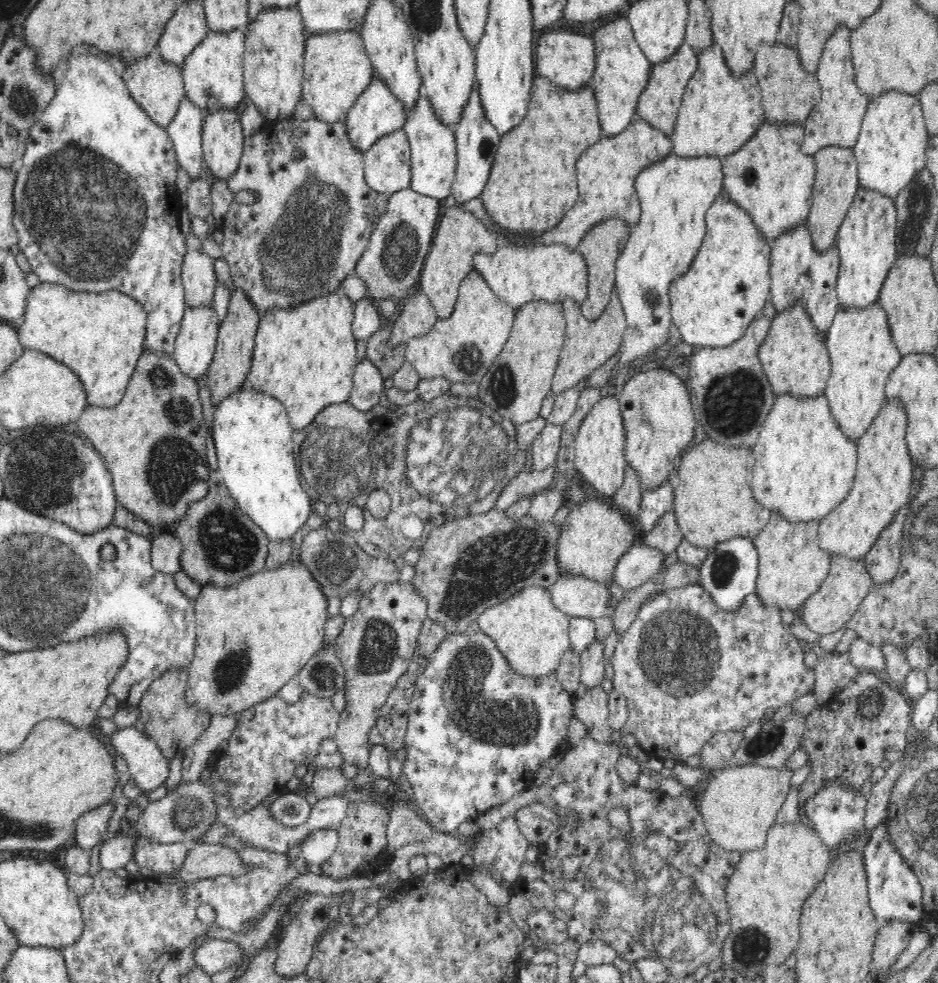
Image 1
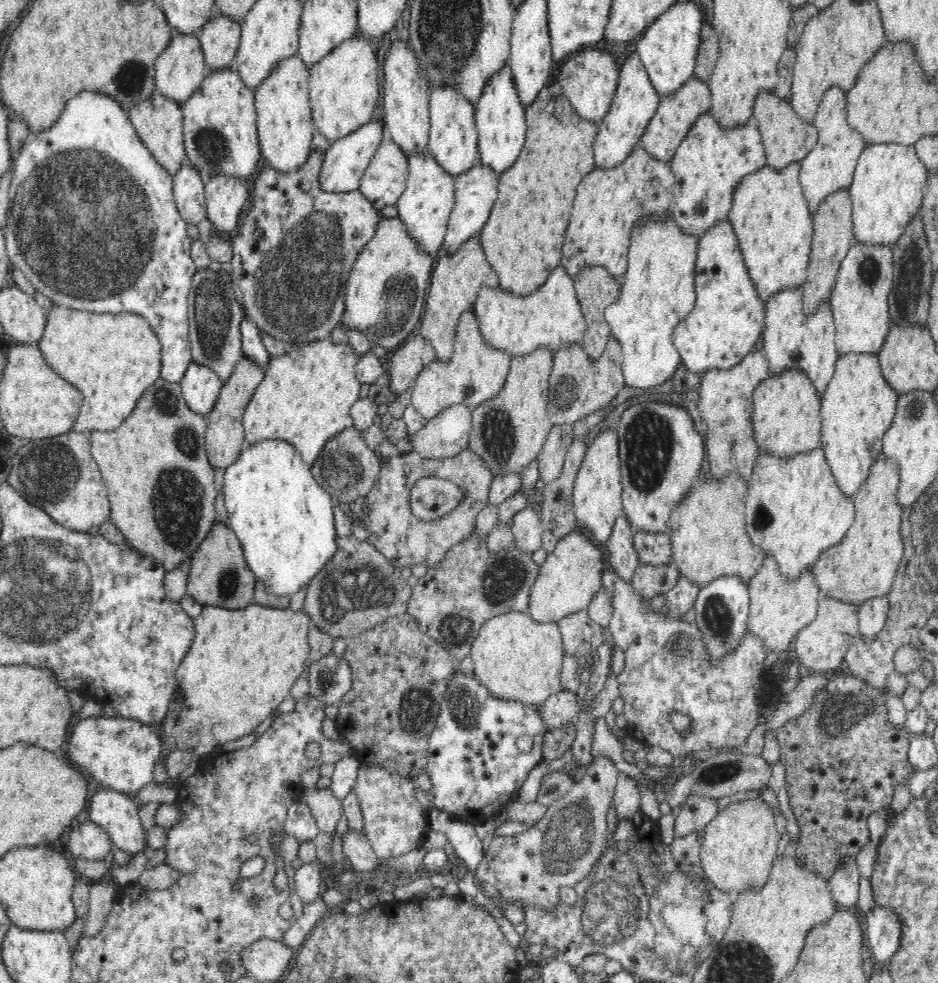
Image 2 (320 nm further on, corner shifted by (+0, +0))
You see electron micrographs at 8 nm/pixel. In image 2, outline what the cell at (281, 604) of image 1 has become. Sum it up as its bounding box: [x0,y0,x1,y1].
[159,603,311,764]

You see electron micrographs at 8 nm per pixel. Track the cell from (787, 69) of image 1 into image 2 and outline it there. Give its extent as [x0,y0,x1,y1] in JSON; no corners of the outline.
[752,92,816,170]

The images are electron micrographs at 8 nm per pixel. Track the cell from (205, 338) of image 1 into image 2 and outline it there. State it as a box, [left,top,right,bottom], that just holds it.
[181,362,222,417]

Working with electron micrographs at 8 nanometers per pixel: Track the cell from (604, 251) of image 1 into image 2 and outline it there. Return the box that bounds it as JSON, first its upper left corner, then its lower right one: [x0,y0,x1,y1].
[573,266,622,360]

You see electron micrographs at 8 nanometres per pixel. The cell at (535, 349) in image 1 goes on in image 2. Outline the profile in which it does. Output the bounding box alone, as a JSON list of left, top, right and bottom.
[467,348,553,477]

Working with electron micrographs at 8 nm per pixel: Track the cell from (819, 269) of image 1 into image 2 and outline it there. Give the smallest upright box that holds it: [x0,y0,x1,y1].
[763,289,839,396]

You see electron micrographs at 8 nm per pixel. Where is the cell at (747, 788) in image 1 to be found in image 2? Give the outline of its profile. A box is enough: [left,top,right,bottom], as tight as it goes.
[701,799,778,892]

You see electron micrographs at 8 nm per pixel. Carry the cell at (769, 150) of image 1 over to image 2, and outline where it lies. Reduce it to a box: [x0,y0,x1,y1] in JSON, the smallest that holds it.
[729,162,813,303]

